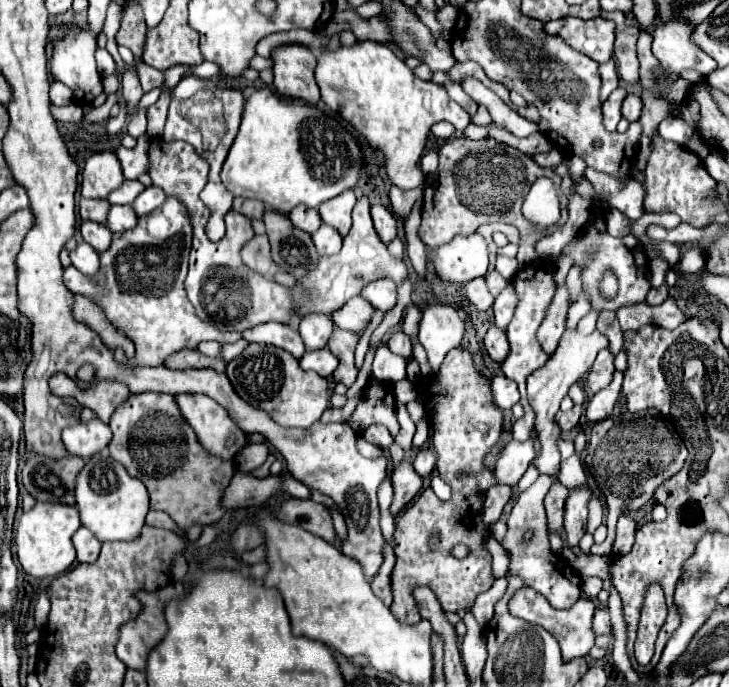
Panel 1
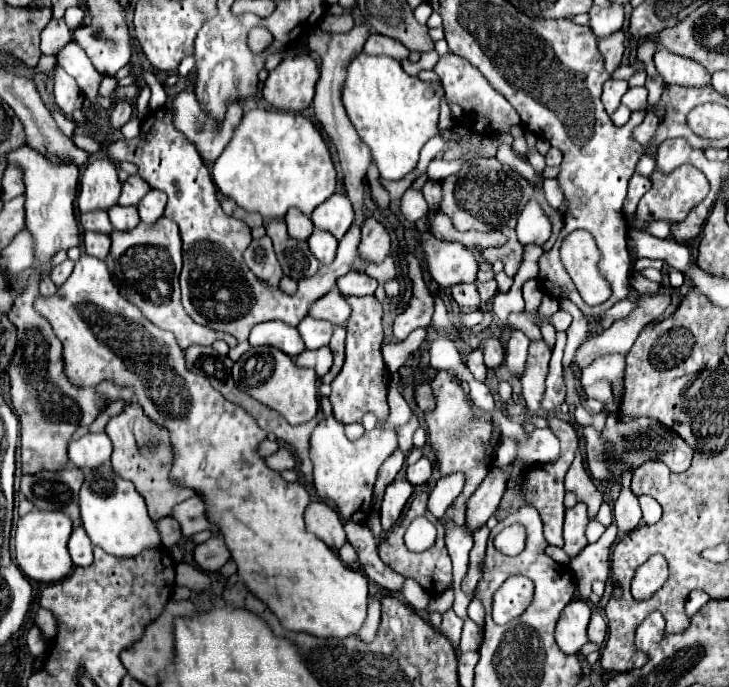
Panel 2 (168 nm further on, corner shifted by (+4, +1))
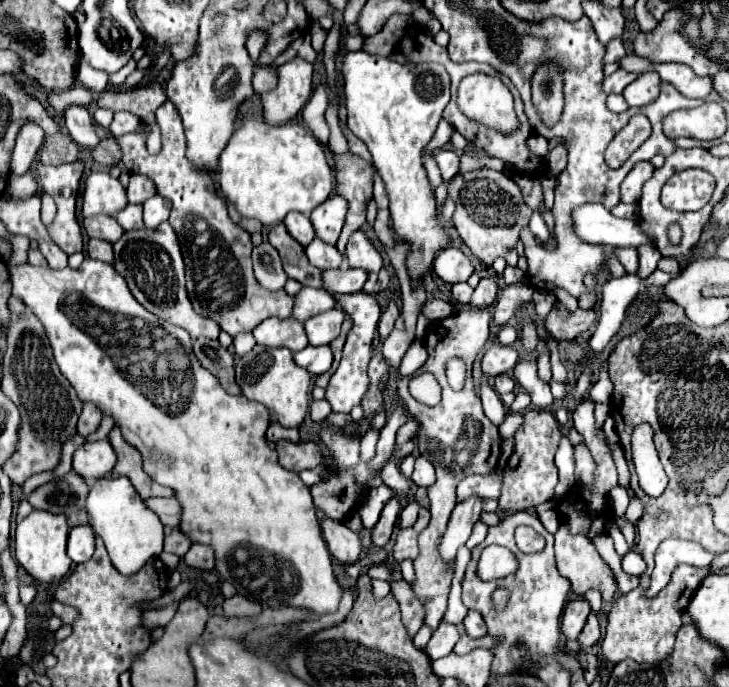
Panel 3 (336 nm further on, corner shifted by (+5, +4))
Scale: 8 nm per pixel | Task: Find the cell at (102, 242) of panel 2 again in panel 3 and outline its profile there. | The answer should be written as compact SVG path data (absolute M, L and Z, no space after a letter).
M90 238L88 240L88 256L94 260L102 260L102 262L112 262L114 254L112 254L112 244L100 238Z

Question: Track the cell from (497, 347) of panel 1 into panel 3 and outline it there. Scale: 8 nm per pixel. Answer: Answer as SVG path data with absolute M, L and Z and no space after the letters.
M492 344L482 358L482 370L486 376L498 376L512 370L518 362L518 352L512 346Z

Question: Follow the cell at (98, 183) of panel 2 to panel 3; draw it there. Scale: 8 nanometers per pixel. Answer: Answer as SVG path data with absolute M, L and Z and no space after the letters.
M92 172L86 178L82 216L114 216L126 204L126 190L118 178L112 178L108 172Z

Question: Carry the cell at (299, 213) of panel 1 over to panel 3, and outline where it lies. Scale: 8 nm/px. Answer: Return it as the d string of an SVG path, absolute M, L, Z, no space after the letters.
M290 212L290 214L284 218L284 224L286 224L290 236L296 238L296 240L298 240L300 244L304 244L304 246L308 246L308 244L314 240L314 236L316 236L310 218L304 216L304 214L300 214L300 212Z

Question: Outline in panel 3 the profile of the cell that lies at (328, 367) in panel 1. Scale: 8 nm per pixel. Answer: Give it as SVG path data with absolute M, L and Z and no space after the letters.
M306 346L294 354L294 362L306 368L310 374L318 376L332 366L332 350L330 346Z

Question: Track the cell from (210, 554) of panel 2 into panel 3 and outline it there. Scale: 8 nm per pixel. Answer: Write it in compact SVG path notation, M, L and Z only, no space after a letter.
M192 544L192 548L186 552L184 562L194 570L208 570L212 572L216 566L216 556L212 546L206 544Z

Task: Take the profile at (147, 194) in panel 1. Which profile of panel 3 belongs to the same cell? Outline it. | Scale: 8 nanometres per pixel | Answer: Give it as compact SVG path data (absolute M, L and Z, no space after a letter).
M156 194L156 196L148 198L142 206L144 206L144 224L146 224L146 228L156 228L160 222L168 220L172 202L168 198L162 198L162 196Z

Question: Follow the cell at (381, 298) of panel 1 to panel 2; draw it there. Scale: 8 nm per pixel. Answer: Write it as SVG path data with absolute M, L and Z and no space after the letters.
M349 271L347 275L343 275L341 279L337 279L337 289L343 295L373 295L377 289L377 281L369 275L365 275L363 271Z

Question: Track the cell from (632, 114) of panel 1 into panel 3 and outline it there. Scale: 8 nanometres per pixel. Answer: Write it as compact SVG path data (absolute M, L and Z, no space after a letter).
M654 72L640 74L628 88L624 88L624 98L628 106L646 106L660 94L660 76Z

